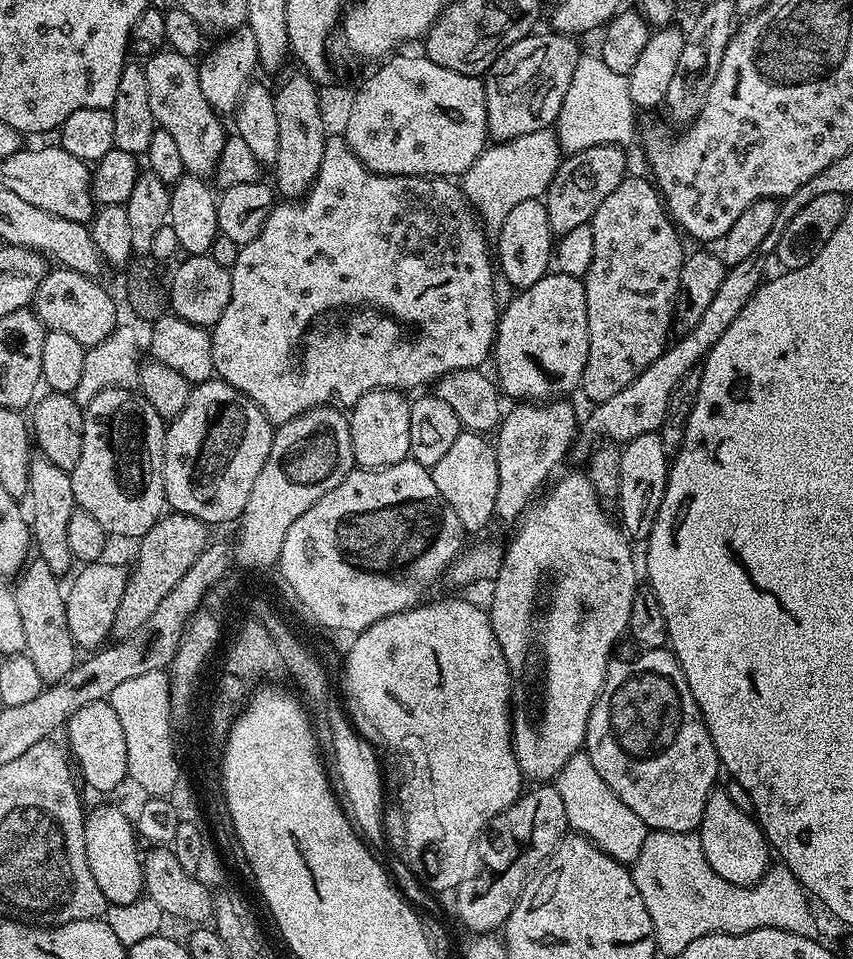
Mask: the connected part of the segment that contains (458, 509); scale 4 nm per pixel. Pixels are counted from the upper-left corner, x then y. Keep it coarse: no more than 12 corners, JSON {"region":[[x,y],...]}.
{"region":[[461,431],[431,468],[465,533],[496,516],[496,449]]}

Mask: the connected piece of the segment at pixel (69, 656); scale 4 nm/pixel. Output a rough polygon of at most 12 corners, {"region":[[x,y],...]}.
{"region":[[44,560],[14,588],[25,653],[41,683],[78,662],[66,598]]}

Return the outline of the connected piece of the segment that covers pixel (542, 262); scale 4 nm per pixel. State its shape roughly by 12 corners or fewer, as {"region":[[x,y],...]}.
{"region":[[543,199],[518,202],[494,252],[513,290],[548,275],[554,237]]}

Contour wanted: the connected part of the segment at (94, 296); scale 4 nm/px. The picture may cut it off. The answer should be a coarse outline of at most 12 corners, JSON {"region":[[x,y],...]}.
{"region":[[53,267],[34,311],[85,350],[115,331],[116,300],[99,279]]}

